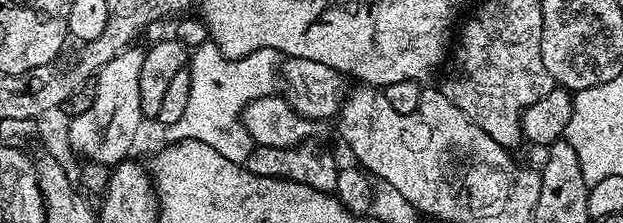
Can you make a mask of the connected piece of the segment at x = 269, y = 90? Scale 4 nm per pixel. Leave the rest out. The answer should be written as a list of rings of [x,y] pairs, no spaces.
[[[207,41],[191,52],[190,98],[186,101],[186,110],[182,117],[167,124],[167,142],[181,143],[187,139],[202,141],[202,145],[218,149],[218,153],[222,153],[226,161],[247,164],[254,144],[242,118],[244,110],[255,99],[273,94],[277,87],[277,52],[263,47],[241,59],[228,59],[215,43]]]

